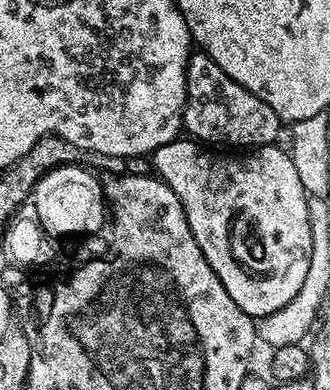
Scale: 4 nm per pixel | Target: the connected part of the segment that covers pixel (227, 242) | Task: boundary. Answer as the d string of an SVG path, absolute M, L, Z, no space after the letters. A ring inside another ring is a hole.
M178 137L155 149L151 156L152 170L173 190L175 197L179 197L194 241L203 249L203 257L219 281L223 281L223 289L227 289L231 301L254 320L283 309L283 305L299 293L311 257L310 196L303 189L303 181L299 181L292 155L279 148L270 145L238 154L241 155L238 159L228 159L225 155L212 159L209 155L201 155L200 142Z

